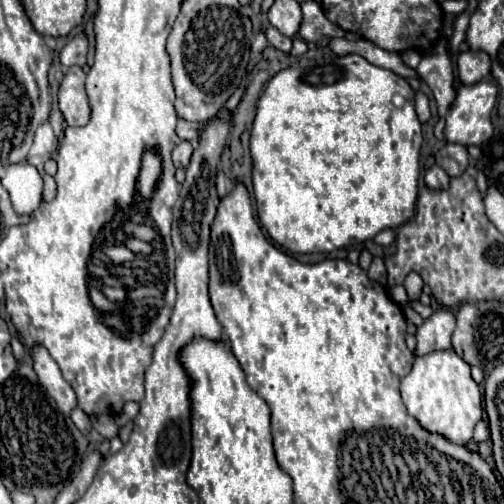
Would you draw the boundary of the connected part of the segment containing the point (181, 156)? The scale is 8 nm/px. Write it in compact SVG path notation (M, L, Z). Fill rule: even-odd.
M182 141L174 151L172 151L172 161L176 167L188 167L192 157L192 145L188 141Z

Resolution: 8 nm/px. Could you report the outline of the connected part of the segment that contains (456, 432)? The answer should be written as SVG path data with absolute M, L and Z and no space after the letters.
M454 349L432 351L428 355L416 357L414 365L412 365L412 371L400 383L400 393L402 393L402 401L404 401L406 409L408 409L408 413L412 417L416 417L418 423L424 429L440 433L440 435L444 435L446 439L450 439L454 443L466 445L472 439L474 425L482 419L482 391L480 391L478 383L470 375L470 365L464 359L460 359Z

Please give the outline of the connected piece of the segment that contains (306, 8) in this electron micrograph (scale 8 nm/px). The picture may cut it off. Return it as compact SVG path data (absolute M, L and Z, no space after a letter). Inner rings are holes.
M304 1L302 5L302 25L300 25L300 31L298 35L304 39L304 41L314 41L318 45L326 45L326 41L330 37L344 37L344 29L340 29L338 25L330 23L324 13L322 13L322 7L316 3L316 1Z

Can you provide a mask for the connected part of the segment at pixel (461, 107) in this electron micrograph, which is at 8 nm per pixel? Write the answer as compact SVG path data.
M480 81L476 85L462 85L456 91L456 99L446 113L446 127L444 127L446 139L450 143L460 143L460 145L486 143L494 135L492 113L496 109L496 101L498 101L498 89L496 89L496 83L492 81Z

